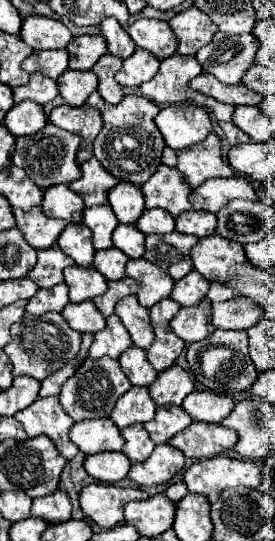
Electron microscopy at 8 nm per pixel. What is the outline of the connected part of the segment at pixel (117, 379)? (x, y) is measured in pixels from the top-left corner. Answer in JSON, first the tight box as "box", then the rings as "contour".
{"box":[59,356,131,420],"contour":[[[87,356],[85,362],[77,368],[77,372],[63,384],[59,400],[63,404],[63,410],[75,420],[87,420],[87,418],[105,418],[111,414],[115,402],[119,396],[123,396],[131,388],[129,378],[123,374],[121,366],[113,358],[91,358]]]}

